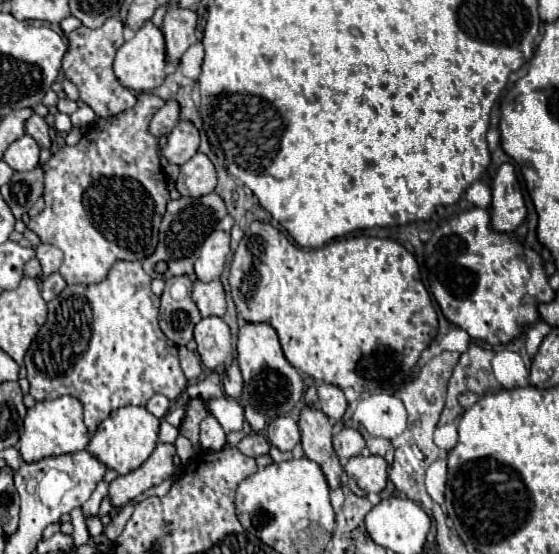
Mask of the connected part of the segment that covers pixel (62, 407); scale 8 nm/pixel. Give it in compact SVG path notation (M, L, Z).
M60 396L54 400L36 402L24 418L24 434L20 436L18 450L24 462L36 462L52 454L78 452L88 446L88 428L84 424L84 410L74 396Z

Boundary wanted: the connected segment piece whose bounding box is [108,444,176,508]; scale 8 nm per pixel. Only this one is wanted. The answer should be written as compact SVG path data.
M158 444L152 456L136 470L128 472L126 476L118 476L116 480L110 482L108 498L114 508L124 506L130 498L140 496L166 480L174 472L172 458L176 454L174 444Z

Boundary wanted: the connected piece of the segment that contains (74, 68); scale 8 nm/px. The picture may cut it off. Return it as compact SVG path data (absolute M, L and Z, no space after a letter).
M114 18L106 20L104 26L100 26L96 30L80 26L72 34L68 34L68 50L62 60L64 78L78 86L80 100L84 104L88 104L98 118L104 118L104 120L110 120L110 118L122 114L124 110L130 110L136 104L136 94L132 90L124 88L112 72L114 54L122 44L124 44L122 22L114 20Z

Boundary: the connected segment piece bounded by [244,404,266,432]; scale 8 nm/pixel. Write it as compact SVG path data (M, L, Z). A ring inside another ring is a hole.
M244 404L244 410L246 410L246 420L248 420L250 428L252 428L254 432L262 432L262 430L266 428L266 418L264 418L262 414L254 412L250 404Z

